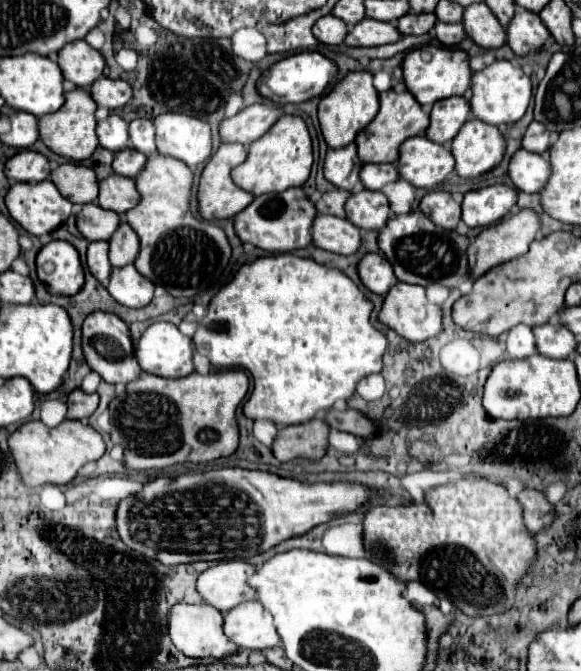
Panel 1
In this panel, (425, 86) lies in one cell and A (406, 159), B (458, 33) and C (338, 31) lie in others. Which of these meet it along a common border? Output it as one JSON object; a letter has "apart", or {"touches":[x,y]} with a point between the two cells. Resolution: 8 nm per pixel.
{"A":"apart","B":{"touches":[448,45]},"C":"apart"}

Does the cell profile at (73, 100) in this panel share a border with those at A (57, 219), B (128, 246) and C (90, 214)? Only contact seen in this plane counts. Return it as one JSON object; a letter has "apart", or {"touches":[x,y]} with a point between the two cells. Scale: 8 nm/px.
{"A":"apart","B":"apart","C":"apart"}

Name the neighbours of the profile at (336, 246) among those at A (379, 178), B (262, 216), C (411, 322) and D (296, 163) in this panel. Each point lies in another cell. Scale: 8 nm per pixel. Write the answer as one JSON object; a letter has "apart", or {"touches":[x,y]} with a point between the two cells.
{"A":"apart","B":{"touches":[311,228]},"C":"apart","D":"apart"}

